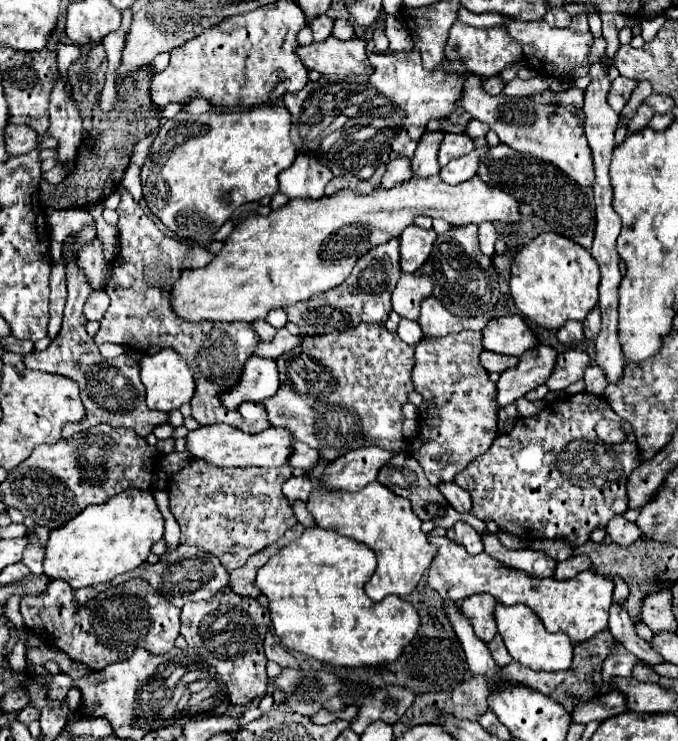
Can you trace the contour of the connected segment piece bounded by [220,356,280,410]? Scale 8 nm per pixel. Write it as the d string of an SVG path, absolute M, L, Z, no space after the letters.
M250 356L238 384L234 384L228 392L220 392L220 402L226 404L224 408L236 410L242 402L262 402L264 398L274 396L278 386L276 362Z

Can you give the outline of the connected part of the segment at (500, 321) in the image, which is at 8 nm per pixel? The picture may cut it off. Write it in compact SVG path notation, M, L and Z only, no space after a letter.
M520 316L492 318L482 330L482 348L490 352L520 356L534 344L536 338Z

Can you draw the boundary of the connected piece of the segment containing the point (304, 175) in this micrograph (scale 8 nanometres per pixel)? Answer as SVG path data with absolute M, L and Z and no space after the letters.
M300 154L292 168L280 172L280 192L288 198L322 198L332 172L314 158Z

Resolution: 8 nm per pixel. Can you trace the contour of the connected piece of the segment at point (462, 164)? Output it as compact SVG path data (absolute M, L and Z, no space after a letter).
M478 146L468 156L460 156L456 160L452 160L446 168L442 168L442 172L440 172L442 180L448 184L460 184L460 182L472 178L476 174L476 166L480 166L480 160L484 160L484 156L488 154L488 148L490 146Z

